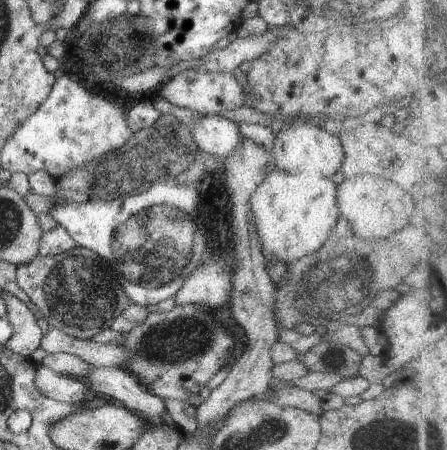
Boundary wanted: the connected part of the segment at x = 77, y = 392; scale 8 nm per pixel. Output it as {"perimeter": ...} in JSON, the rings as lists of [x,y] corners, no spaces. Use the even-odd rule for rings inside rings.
{"perimeter":[[[37,348],[29,356],[37,364],[35,385],[43,396],[69,404],[79,404],[92,397],[93,393],[84,379],[79,380],[66,374],[57,374],[50,368],[45,368],[41,364],[45,356],[47,352],[43,348]]]}

